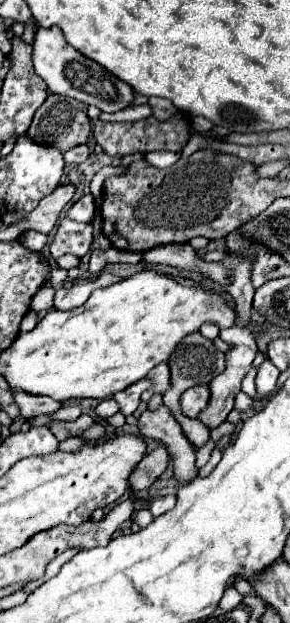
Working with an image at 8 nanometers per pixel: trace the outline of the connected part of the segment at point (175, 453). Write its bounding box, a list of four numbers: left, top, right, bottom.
[138,407,196,483]

